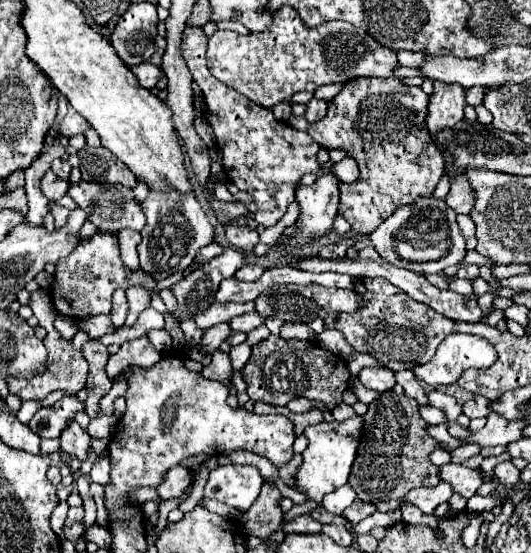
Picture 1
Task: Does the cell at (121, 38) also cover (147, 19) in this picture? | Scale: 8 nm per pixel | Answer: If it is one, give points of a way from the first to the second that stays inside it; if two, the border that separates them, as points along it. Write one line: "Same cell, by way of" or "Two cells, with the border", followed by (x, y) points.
Same cell, by way of (138, 36)

